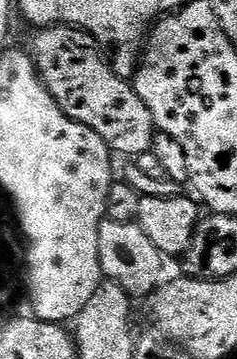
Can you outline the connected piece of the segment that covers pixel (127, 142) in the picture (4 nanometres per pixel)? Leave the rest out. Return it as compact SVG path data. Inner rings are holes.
M62 25L44 27L36 35L39 36L29 46L29 54L47 92L63 112L73 121L93 129L116 156L148 154L155 146L157 134L153 117L145 109L145 101L137 97L134 86L115 72L95 38L88 31Z

